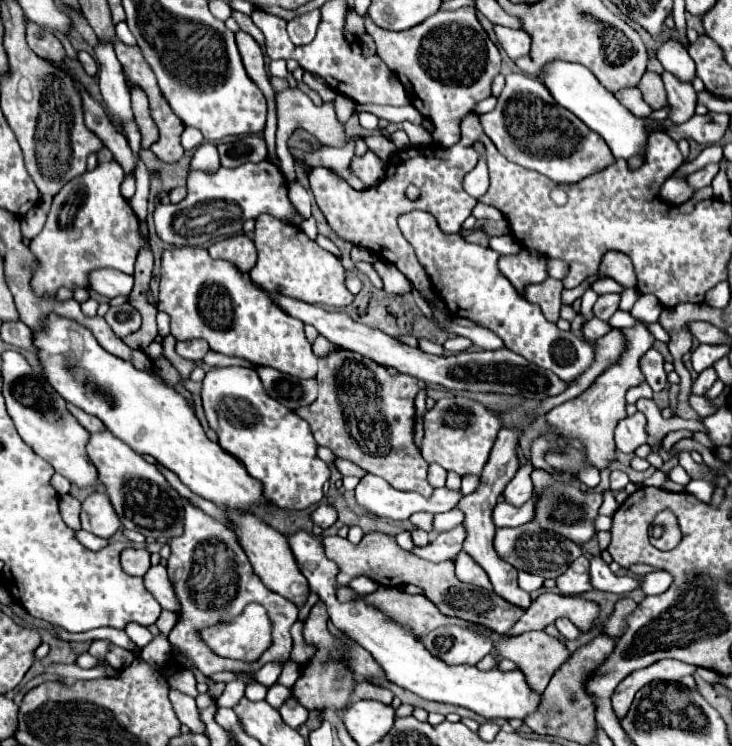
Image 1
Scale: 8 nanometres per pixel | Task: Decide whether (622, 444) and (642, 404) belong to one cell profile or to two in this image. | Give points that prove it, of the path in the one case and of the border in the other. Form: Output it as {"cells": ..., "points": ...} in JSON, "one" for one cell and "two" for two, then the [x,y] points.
{"cells":"two","points":[[638,410],[641,411],[641,413],[644,413],[645,417],[647,418],[649,432],[648,444]]}

